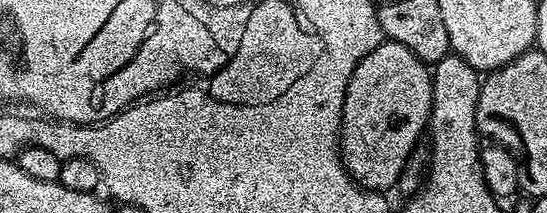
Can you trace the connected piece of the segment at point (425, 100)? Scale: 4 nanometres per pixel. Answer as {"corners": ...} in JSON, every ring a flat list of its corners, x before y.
{"corners":[[390,40,380,42,369,56,355,66,345,92,343,124,339,128,339,149,348,174,366,190,387,192,396,185,398,177,414,146,424,137,431,121,431,80,428,63,422,62,405,44]]}

